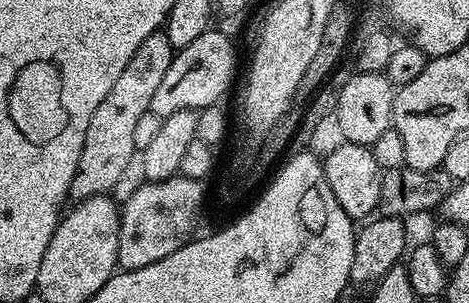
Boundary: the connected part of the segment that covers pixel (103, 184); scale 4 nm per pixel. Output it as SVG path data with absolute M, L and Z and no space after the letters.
M159 30L148 38L144 38L144 43L140 45L140 50L124 66L124 71L120 74L120 79L112 85L112 90L108 90L104 102L96 106L96 114L92 114L92 122L88 122L88 134L84 134L84 150L80 150L80 162L78 163L78 173L72 178L69 199L77 202L86 200L89 196L104 196L113 193L113 188L122 180L122 175L130 168L130 163L135 163L136 149L134 146L134 135L138 120L146 112L150 111L150 103L156 94L156 89L160 86L164 73L168 71L168 66L172 66L172 58L175 53L174 47L168 42L165 31Z

